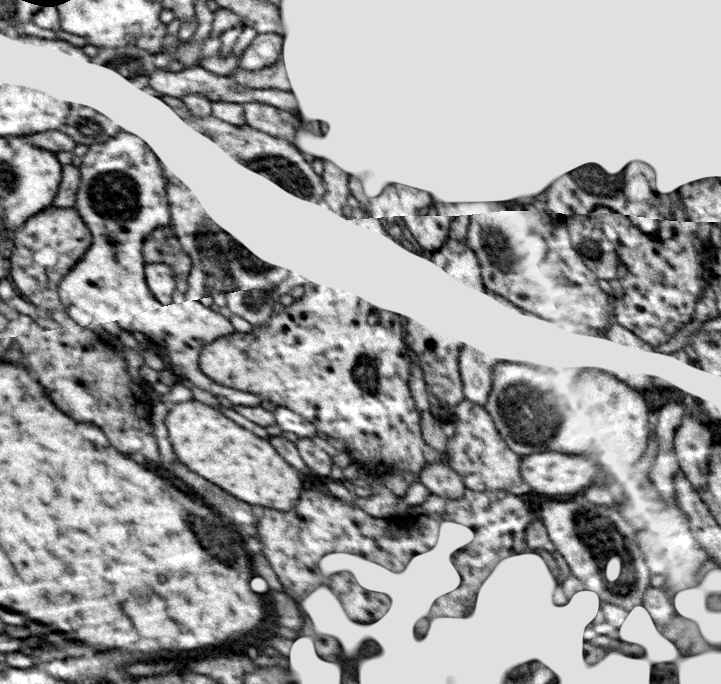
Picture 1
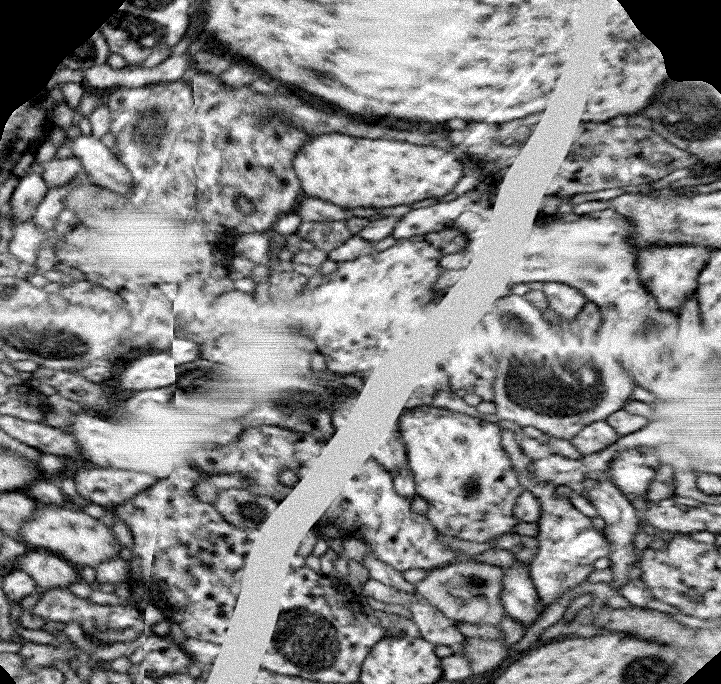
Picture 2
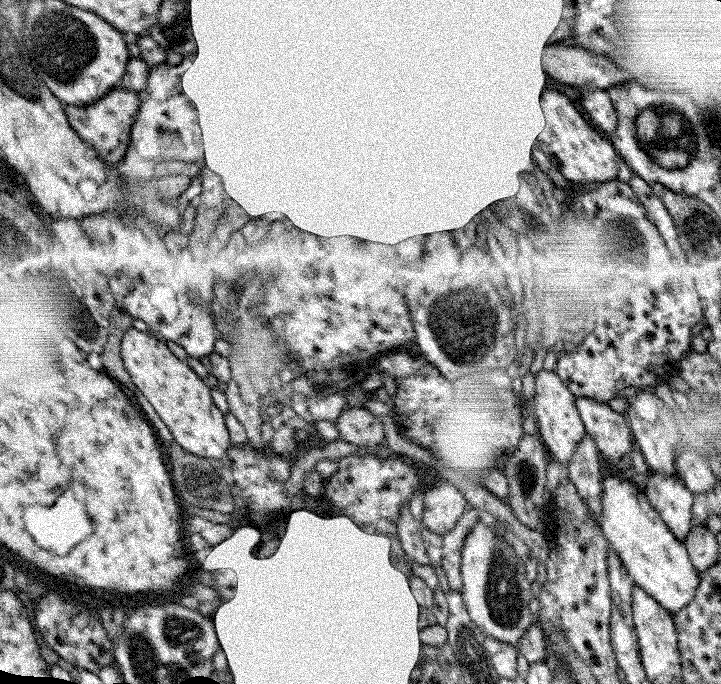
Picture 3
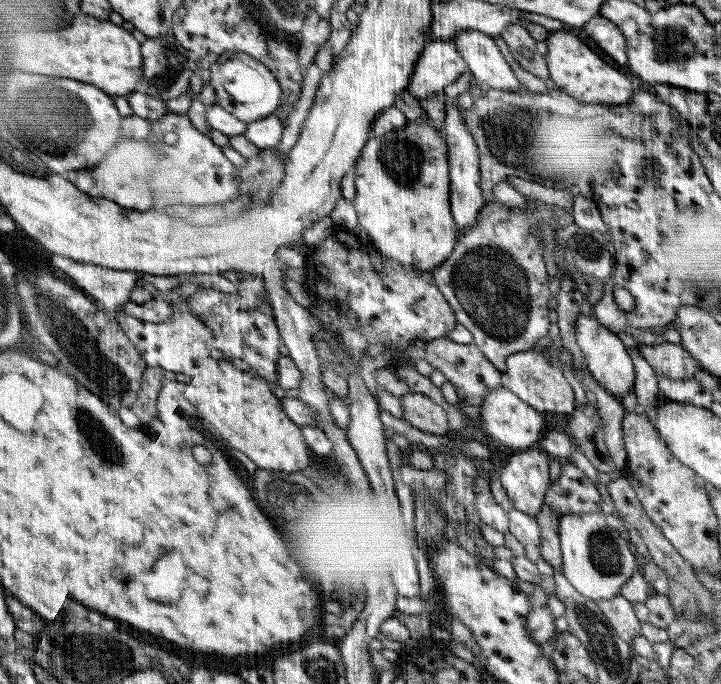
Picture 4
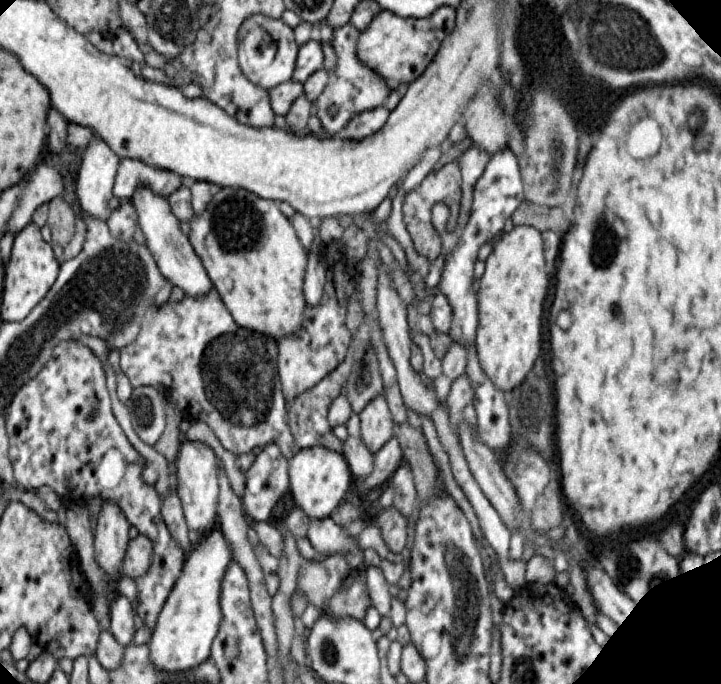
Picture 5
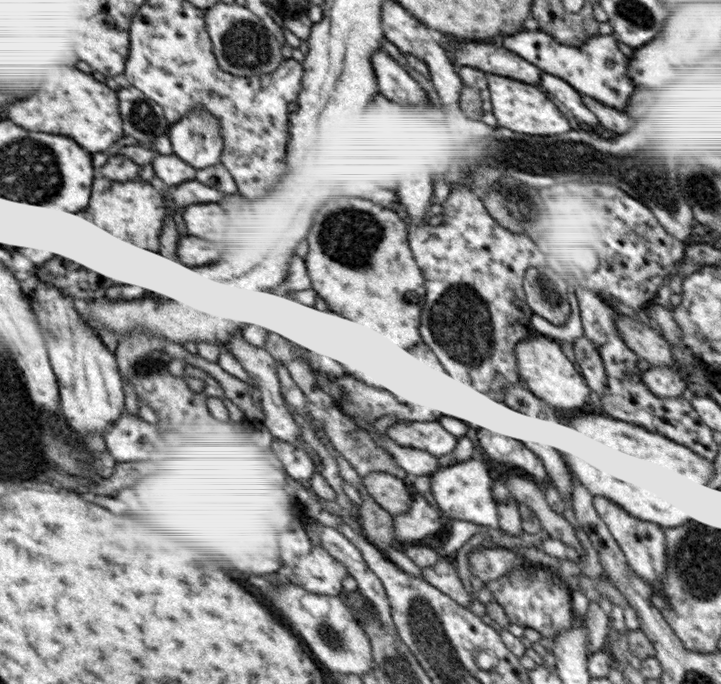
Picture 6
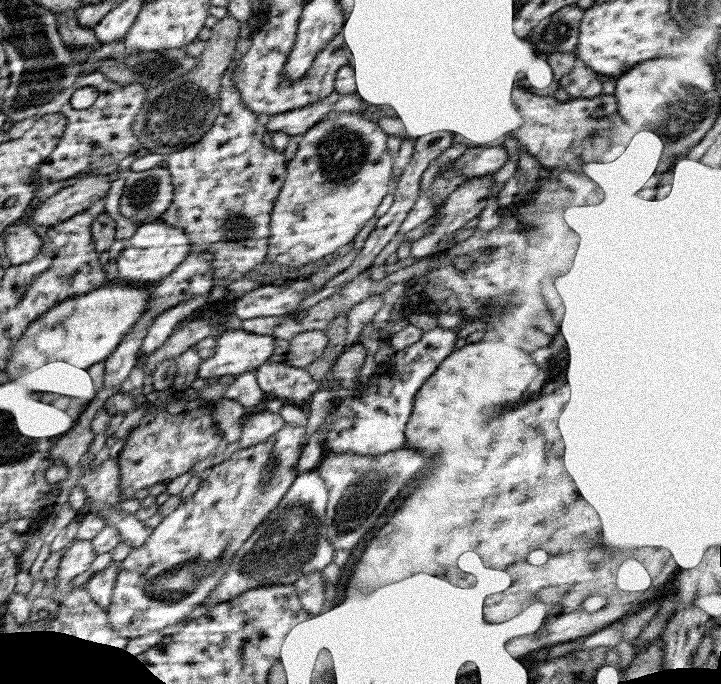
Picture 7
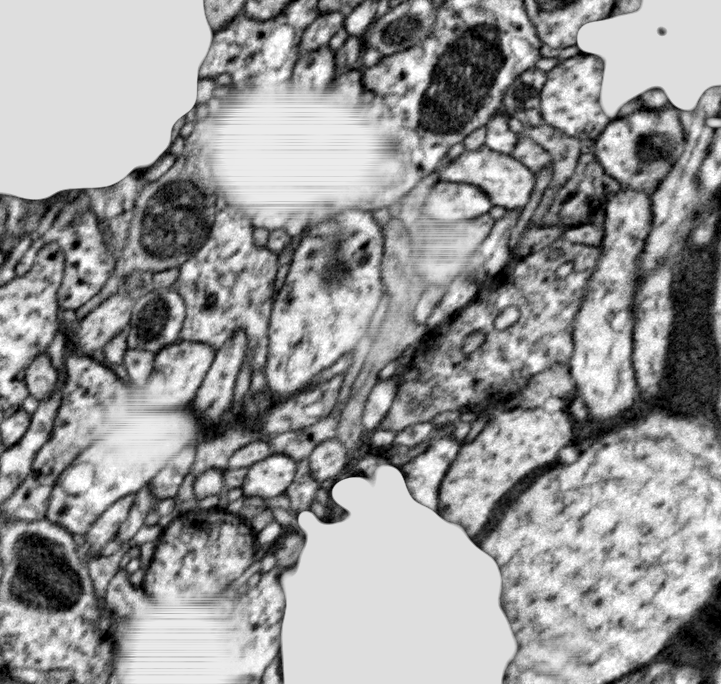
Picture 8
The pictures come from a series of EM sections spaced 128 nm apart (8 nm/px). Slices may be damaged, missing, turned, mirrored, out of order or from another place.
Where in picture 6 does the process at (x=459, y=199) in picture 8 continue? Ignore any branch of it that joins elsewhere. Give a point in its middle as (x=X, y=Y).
(x=209, y=222)

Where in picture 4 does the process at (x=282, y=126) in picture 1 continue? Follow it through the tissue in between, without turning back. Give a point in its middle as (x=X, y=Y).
(x=267, y=134)

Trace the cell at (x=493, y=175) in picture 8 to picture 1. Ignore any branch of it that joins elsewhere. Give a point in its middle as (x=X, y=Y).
(x=49, y=245)

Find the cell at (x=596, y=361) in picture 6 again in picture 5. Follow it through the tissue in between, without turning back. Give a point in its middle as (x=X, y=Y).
(x=171, y=508)

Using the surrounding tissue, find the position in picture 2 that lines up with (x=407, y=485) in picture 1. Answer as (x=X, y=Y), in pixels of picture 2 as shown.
(x=251, y=282)

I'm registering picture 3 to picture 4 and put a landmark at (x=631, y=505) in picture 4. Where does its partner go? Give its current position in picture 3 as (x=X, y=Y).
(x=541, y=562)

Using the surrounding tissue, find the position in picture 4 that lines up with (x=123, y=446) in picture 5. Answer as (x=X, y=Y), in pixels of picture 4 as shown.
(x=627, y=263)

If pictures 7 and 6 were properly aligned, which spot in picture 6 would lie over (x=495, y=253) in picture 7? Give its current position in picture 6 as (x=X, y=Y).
(x=191, y=386)

